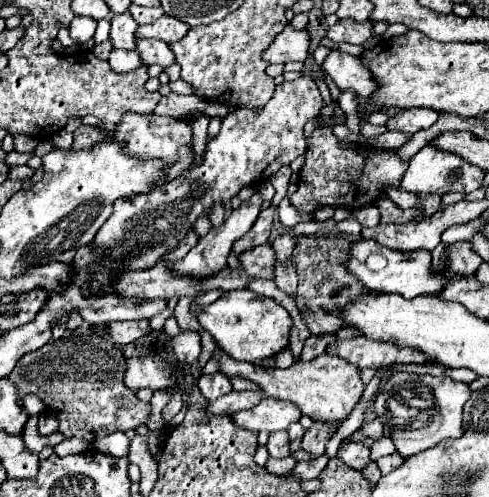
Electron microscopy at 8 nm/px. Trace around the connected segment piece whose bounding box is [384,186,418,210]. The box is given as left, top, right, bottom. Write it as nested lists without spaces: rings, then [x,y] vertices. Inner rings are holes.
[[[384,186],[384,188],[386,188],[386,196],[403,210],[415,207],[418,204],[418,198],[414,194],[398,190],[394,186]]]

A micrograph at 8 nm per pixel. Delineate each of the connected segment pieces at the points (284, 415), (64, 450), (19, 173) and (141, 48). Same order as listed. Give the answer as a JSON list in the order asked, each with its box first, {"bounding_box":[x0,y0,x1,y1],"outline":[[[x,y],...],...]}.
[{"bounding_box":[232,398,300,432],"outline":[[[264,398],[260,404],[256,404],[250,410],[242,410],[232,416],[232,420],[246,430],[252,432],[274,432],[274,430],[286,430],[288,424],[298,422],[300,410],[286,402],[286,400],[274,400],[274,398]]]},{"bounding_box":[54,437,90,457],"outline":[[[72,437],[54,446],[54,453],[60,457],[65,457],[71,454],[83,453],[87,451],[89,447],[90,443]]]},{"bounding_box":[8,165,33,180],"outline":[[[12,165],[9,169],[8,178],[12,180],[22,180],[33,174],[33,170],[27,165]]]},{"bounding_box":[136,40,176,70],"outline":[[[136,40],[136,44],[138,44],[138,52],[140,52],[146,66],[160,64],[166,70],[170,64],[176,62],[174,52],[162,40]]]}]

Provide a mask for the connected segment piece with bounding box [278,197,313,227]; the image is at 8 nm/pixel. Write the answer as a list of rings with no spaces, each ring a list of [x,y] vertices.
[[[284,197],[278,206],[278,216],[284,226],[293,227],[305,219],[311,220],[313,213],[298,213],[296,208],[288,202],[288,198]]]

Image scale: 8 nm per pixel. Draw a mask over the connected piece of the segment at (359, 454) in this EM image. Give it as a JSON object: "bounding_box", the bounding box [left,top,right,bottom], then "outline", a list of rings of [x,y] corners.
{"bounding_box":[338,442,372,470],"outline":[[[350,442],[348,446],[340,448],[338,458],[342,458],[350,468],[356,468],[356,470],[362,470],[372,462],[370,460],[370,448],[364,446],[362,442]]]}

